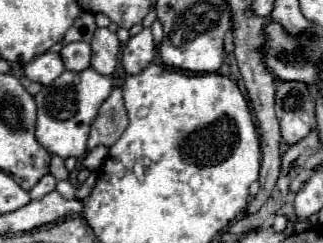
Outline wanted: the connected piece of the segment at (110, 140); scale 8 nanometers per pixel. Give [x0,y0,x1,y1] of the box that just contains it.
[87,87,127,149]

